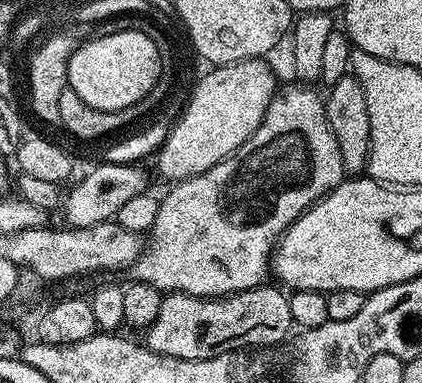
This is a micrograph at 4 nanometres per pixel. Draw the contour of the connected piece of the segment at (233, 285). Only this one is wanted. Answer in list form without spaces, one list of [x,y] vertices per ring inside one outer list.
[[[293,83],[287,89],[279,88],[274,97],[268,103],[266,118],[256,127],[253,135],[246,140],[241,147],[230,157],[226,157],[216,167],[204,171],[195,177],[189,177],[187,181],[180,181],[169,186],[170,194],[160,200],[160,211],[156,215],[156,223],[150,228],[148,240],[145,242],[142,254],[134,260],[132,266],[133,280],[143,281],[152,287],[162,290],[163,294],[187,293],[193,297],[228,297],[232,293],[255,289],[267,280],[272,269],[272,254],[283,231],[305,211],[324,195],[331,193],[344,179],[342,160],[340,159],[340,147],[336,147],[336,135],[332,135],[332,127],[328,127],[326,118],[326,103],[323,94],[317,93],[314,87],[306,83]]]

